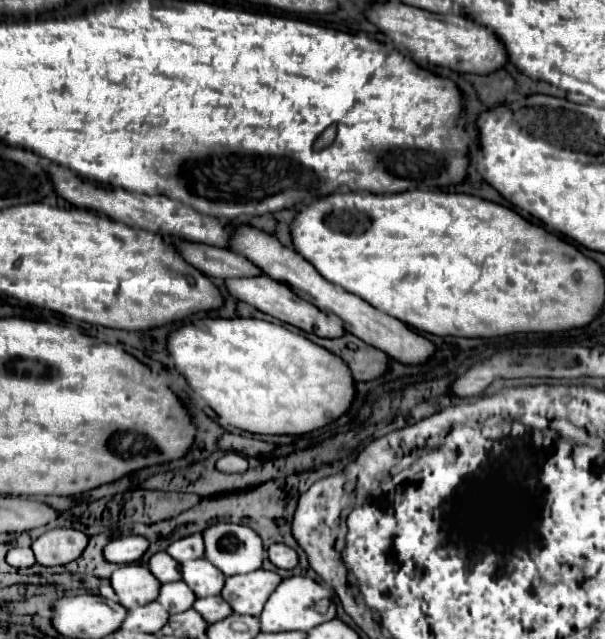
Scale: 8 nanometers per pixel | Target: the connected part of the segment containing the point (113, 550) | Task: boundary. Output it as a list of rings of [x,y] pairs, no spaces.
[[[135,534],[119,536],[119,538],[113,538],[103,548],[103,556],[107,558],[107,562],[113,562],[113,564],[131,564],[143,556],[147,546],[149,542],[143,536],[135,536]]]

